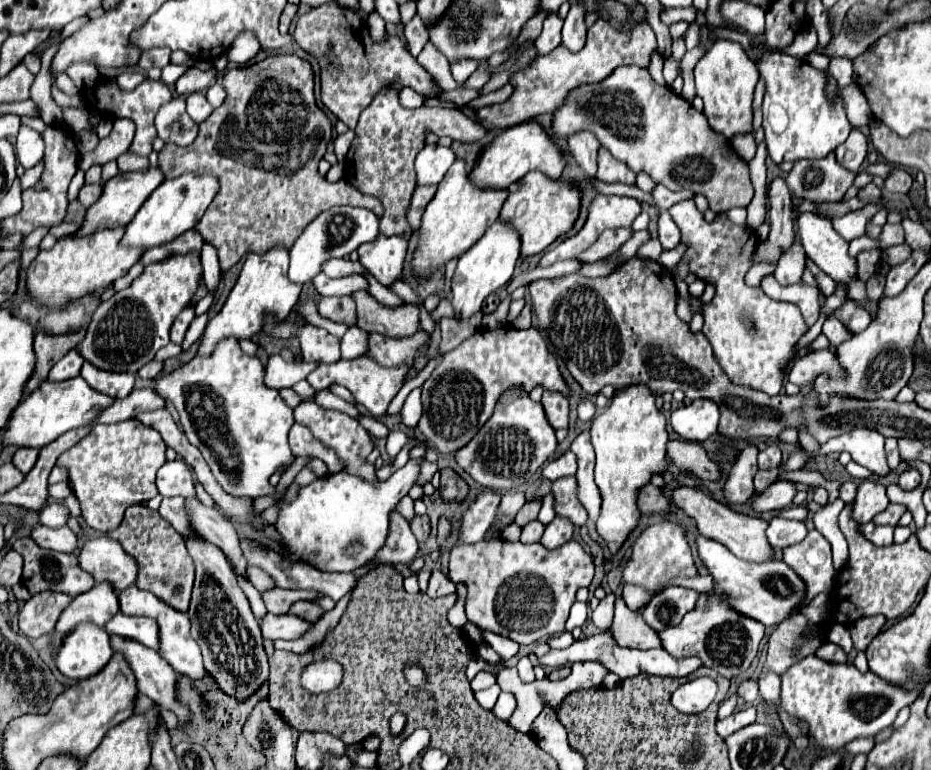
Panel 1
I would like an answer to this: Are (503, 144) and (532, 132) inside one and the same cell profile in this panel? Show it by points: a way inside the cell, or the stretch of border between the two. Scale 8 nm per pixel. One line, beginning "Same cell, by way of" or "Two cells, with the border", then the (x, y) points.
Same cell, by way of (520, 135)

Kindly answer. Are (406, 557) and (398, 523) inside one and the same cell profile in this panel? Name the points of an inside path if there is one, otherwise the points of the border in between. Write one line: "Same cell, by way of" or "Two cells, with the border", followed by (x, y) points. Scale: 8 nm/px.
Same cell, by way of (405, 534)

